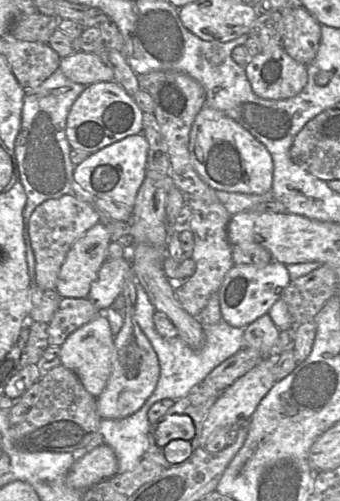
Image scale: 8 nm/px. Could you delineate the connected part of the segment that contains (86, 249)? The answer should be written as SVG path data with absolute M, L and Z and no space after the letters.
M97 223L70 247L59 270L55 290L62 298L86 298L92 282L107 260L110 233Z

